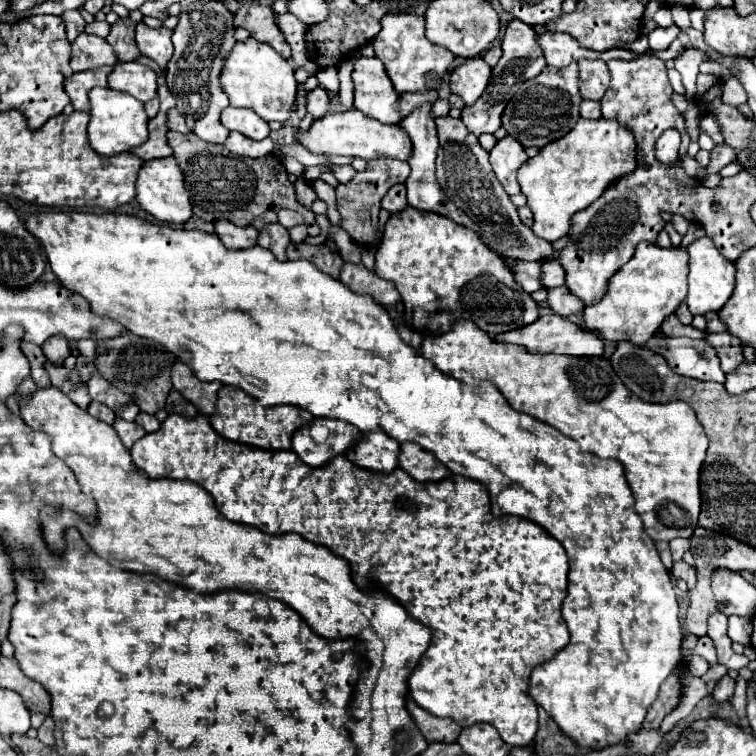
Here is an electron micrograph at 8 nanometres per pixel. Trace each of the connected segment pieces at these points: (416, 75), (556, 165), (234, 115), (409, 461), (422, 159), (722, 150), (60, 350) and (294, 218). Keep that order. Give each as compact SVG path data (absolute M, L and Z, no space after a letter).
M386 14L382 18L382 30L372 40L376 58L382 60L386 72L398 92L416 92L422 88L440 88L440 82L454 62L454 54L450 54L442 46L434 46L424 36L424 16L416 14Z
M580 118L578 124L562 136L562 140L554 140L548 146L540 150L538 156L530 158L520 170L518 170L518 182L522 192L528 196L528 206L534 214L534 234L542 236L544 240L558 240L568 234L570 230L570 218L578 212L588 208L594 200L598 200L606 188L616 184L620 178L628 176L636 170L636 140L630 128L624 128L618 124L618 120L586 120Z
M228 106L222 110L220 114L220 122L232 130L232 132L240 132L244 134L246 138L252 138L252 140L262 140L268 136L270 128L268 128L268 122L262 120L256 112L248 110L248 108L234 108L234 106Z
M406 442L400 446L398 466L406 470L418 482L438 482L450 475L450 471L442 472L444 465L437 465L435 456L420 445Z
M422 104L420 108L416 108L406 120L400 122L402 128L406 128L406 132L410 134L410 140L412 140L412 146L414 146L414 152L408 160L412 172L406 180L406 190L408 190L408 204L416 210L428 210L428 212L436 212L436 214L442 214L458 224L464 224L466 228L472 228L474 230L474 222L470 222L470 218L460 212L450 200L448 196L442 192L440 184L436 182L436 176L434 176L434 160L436 160L436 152L438 152L438 136L436 136L436 126L434 126L434 116L432 116L432 104Z
M726 144L714 146L714 150L710 152L710 164L706 166L706 172L720 172L726 164L730 164L734 160L736 160L736 152L730 146L726 146Z
M50 336L50 340L46 340L42 344L42 352L50 364L62 366L64 358L70 354L70 344L64 336Z
M280 210L278 212L278 222L284 226L284 228L292 228L296 224L302 224L302 216L294 210Z

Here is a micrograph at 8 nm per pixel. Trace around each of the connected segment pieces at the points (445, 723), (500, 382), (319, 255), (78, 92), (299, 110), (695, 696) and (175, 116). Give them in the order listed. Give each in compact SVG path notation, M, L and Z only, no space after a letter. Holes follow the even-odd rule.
M408 698L408 710L412 712L412 718L414 718L416 726L420 728L420 732L424 734L424 738L428 742L446 742L446 744L456 742L456 738L462 730L458 724L454 724L450 720L442 720L434 714L426 712L418 704L414 704L414 700L410 700L410 698Z
M458 320L446 334L440 334L440 336L426 336L424 342L422 342L422 356L426 356L428 360L432 360L436 364L436 368L440 368L444 374L450 374L454 376L456 380L462 380L466 382L468 386L478 386L482 380L490 380L494 386L498 386L498 390L506 396L506 400L512 404L514 410L518 412L524 412L524 414L530 414L546 424L552 424L554 428L558 428L560 432L564 432L566 436L574 438L582 450L586 452L592 452L596 454L598 458L616 458L618 462L622 462L624 470L626 470L626 478L628 478L628 484L634 492L634 498L636 498L636 504L634 504L634 510L640 514L642 522L644 522L644 528L646 532L650 534L652 540L672 540L672 538L690 538L694 528L698 526L698 514L700 514L700 468L702 468L702 462L704 462L704 456L706 456L706 448L708 448L708 438L704 434L704 428L702 424L698 422L696 414L692 412L690 406L686 406L686 402L666 402L666 404L650 404L650 402L644 402L640 400L638 396L634 396L624 384L622 380L614 374L612 366L610 366L610 360L606 358L592 358L592 356L560 356L560 354L532 354L528 352L526 348L520 348L518 344L500 344L496 342L494 338L490 338L488 334L484 334L482 330L478 330L478 326L474 326L472 322L468 320Z
M306 242L290 244L286 248L286 254L288 254L288 260L304 258L304 260L314 262L324 274L328 274L332 278L338 278L340 268L344 264L340 254L334 254L326 244L318 244L318 246L312 246L312 244L306 244Z
M98 68L98 70L88 70L88 72L78 72L72 74L70 78L64 80L64 88L72 100L74 110L80 112L88 112L90 110L90 100L88 100L88 92L94 86L102 86L106 88L106 76L112 72L112 68Z
M304 84L298 85L297 97L296 97L296 113L300 119L303 119L307 114L306 110L306 92Z
M694 678L692 684L684 690L684 696L682 696L680 704L662 720L662 724L660 724L660 734L670 732L670 730L674 728L674 724L680 722L682 718L686 718L686 716L694 710L694 706L696 706L706 694L708 694L708 692L706 692L706 682L704 682L702 678Z
M172 108L172 110L168 112L166 124L168 124L168 128L170 128L170 130L172 130L172 128L174 128L174 130L178 128L176 132L190 132L190 130L188 130L188 126L186 126L186 122L184 122L184 116L182 116L176 108ZM180 128L182 128L182 130L180 130Z

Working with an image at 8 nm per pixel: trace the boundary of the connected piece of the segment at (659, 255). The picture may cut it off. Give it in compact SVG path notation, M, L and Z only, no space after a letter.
M642 242L628 264L624 264L610 280L610 288L602 298L602 304L584 308L586 328L598 332L604 340L630 340L644 344L658 332L666 316L674 314L688 294L688 252L686 248L674 246L664 250L656 244Z

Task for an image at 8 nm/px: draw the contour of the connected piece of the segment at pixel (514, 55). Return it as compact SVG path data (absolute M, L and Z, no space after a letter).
M518 18L510 20L508 26L506 26L506 32L504 32L504 38L502 38L502 52L504 54L502 54L500 62L496 64L496 68L492 70L492 78L490 78L490 84L486 86L486 92L472 106L464 106L462 114L460 114L460 120L476 136L486 134L486 132L488 134L496 132L502 126L500 118L502 118L502 112L504 112L504 108L508 104L508 96L510 96L510 90L514 88L514 84L538 76L542 72L542 68L546 66L542 50L536 44L536 32L534 32L534 28L528 26L528 24L524 24Z

